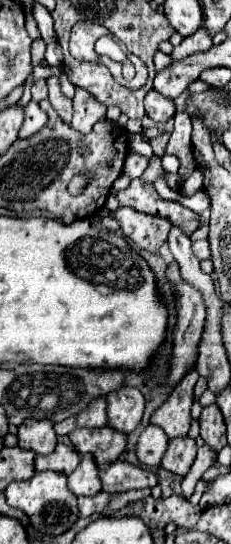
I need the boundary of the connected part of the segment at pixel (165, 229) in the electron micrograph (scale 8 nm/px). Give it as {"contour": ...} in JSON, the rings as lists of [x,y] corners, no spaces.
{"contour":[[[119,207],[117,211],[111,211],[111,215],[119,221],[123,235],[137,243],[141,249],[157,253],[159,247],[167,243],[167,235],[171,231],[171,223],[167,219],[135,213],[135,209],[129,207]]]}

